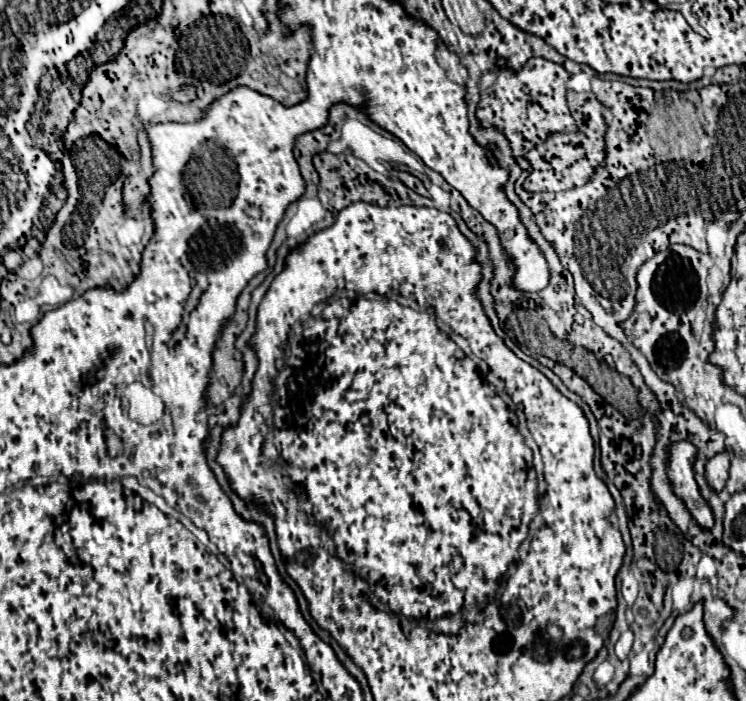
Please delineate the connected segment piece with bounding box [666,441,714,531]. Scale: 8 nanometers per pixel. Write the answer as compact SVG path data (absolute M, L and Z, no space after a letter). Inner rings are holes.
M688 441L670 443L666 473L668 473L670 485L676 493L676 497L680 497L684 501L684 505L690 511L690 515L694 517L696 525L702 531L708 531L714 525L714 517L712 517L712 511L708 509L706 501L698 493L698 485L696 485L694 469L692 469L694 457L696 457L696 449L692 443L688 443Z

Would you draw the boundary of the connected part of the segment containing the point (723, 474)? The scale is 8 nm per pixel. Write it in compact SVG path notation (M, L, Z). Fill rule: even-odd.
M720 453L716 457L712 457L708 463L706 463L706 481L710 485L712 491L720 493L726 485L726 479L728 479L728 467L730 467L730 457L728 453Z

